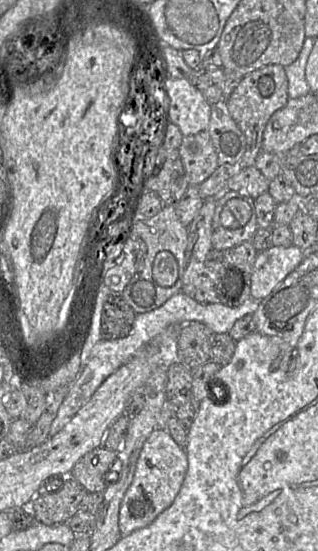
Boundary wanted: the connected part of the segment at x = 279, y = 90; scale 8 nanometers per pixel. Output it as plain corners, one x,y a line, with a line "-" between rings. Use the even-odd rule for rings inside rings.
267,65
242,77
240,83
225,99
225,108
237,123
246,140
246,150
240,160
240,167
255,165
262,151
263,132
270,117
288,102
288,79
285,67

